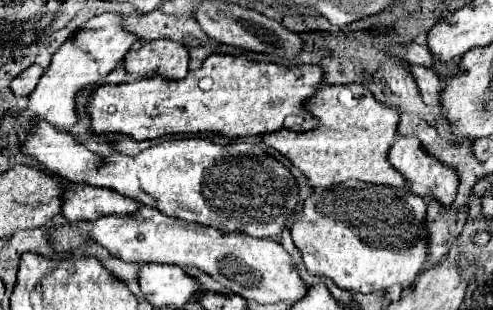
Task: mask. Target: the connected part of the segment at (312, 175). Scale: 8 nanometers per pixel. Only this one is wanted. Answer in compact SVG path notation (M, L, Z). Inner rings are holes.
M348 83L322 85L316 95L308 99L306 109L320 119L316 131L294 133L282 129L278 133L268 133L262 139L270 147L284 153L300 171L304 171L308 185L332 187L348 179L394 187L406 185L402 175L398 175L398 171L386 163L390 143L394 143L398 129L398 111L394 111L394 107L384 107L384 103L378 103L362 83Z

